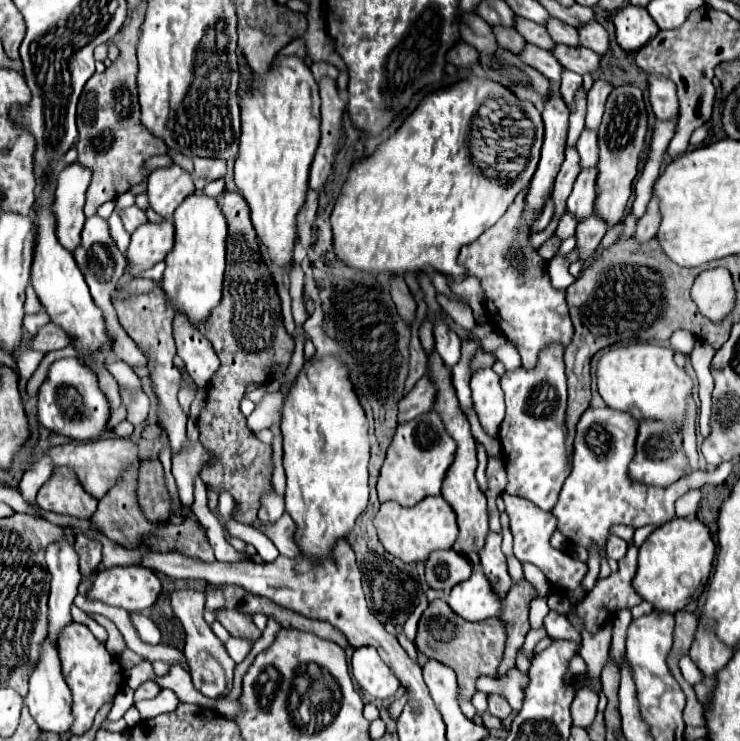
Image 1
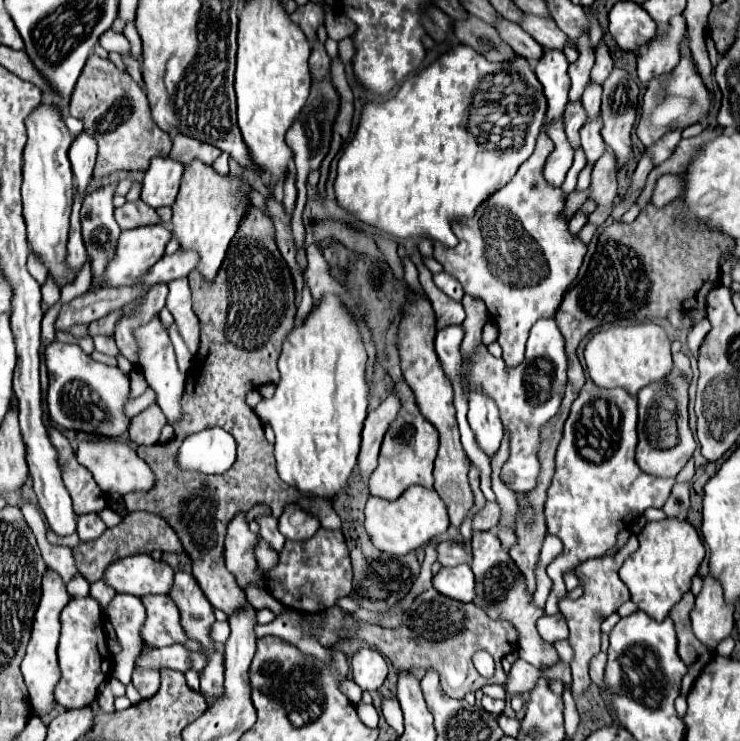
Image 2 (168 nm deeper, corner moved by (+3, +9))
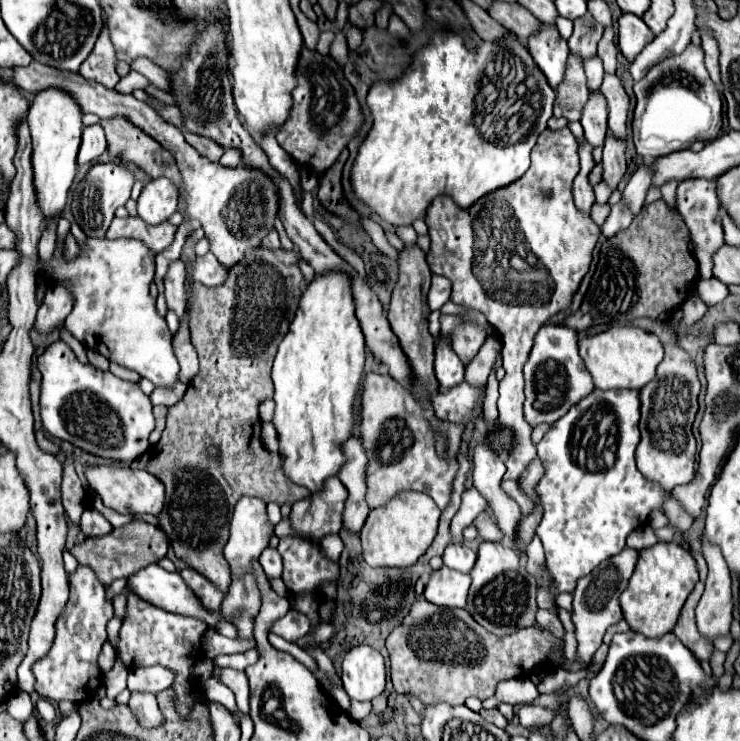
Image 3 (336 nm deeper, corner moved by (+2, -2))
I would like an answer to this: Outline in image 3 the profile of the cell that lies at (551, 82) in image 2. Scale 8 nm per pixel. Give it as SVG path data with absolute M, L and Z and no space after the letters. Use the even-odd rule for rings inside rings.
M542 24L542 28L530 36L528 50L534 56L540 70L546 74L552 88L556 88L566 70L566 58L568 58L568 42L558 34L558 28L550 28L550 24Z

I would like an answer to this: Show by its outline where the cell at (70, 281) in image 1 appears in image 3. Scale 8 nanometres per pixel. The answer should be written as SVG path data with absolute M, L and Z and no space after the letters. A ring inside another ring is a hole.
M46 88L46 92L36 94L36 98L32 100L28 110L28 124L32 132L32 146L34 146L34 154L32 154L34 186L36 186L40 210L48 222L50 218L60 216L76 174L76 154L82 136L82 108L78 108L74 96L62 92L62 88Z

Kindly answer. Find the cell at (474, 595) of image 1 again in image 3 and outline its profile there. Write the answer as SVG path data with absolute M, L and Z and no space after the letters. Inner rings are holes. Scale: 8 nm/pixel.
M442 566L432 572L430 582L424 588L424 598L436 606L446 608L464 608L470 588L470 576L454 572L452 568Z

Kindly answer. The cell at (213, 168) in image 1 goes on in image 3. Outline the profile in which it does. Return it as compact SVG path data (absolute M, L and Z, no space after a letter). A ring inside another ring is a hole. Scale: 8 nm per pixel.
M186 132L184 138L186 138L186 142L188 142L192 148L198 150L198 154L206 156L206 158L212 160L212 162L218 162L220 156L224 154L224 148L222 148L220 144L214 144L214 140L206 140L204 136L194 136L192 132Z

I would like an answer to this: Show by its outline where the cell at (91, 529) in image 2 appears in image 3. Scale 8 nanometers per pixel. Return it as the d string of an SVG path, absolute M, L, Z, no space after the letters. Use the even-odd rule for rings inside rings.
M86 508L80 524L82 524L82 532L92 538L106 536L108 532L112 532L112 524L96 508Z

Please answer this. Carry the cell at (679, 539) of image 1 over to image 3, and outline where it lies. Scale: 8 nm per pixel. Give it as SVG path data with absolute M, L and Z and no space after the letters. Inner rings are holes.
M658 542L640 552L636 570L630 578L628 588L620 596L620 606L624 620L632 632L638 632L648 638L660 638L666 632L674 630L682 604L698 582L698 568L692 554L676 542Z

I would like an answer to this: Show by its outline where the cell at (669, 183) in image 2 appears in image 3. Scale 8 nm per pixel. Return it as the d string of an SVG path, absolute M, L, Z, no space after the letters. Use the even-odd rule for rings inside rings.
M694 178L684 180L678 184L678 212L682 220L690 226L690 236L696 244L696 260L698 260L698 272L700 278L712 278L712 254L724 244L724 232L720 216L716 216L716 210L720 210L720 200L716 198L716 182Z

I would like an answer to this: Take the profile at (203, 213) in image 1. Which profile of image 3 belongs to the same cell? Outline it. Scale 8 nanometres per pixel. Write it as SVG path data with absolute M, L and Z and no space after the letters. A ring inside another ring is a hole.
M36 60L30 66L14 68L14 82L26 92L40 92L48 86L58 86L68 90L84 112L98 114L100 118L128 118L134 126L150 134L156 142L160 142L176 160L180 174L184 178L186 192L186 212L190 218L200 220L204 228L204 236L210 240L210 252L218 256L218 260L232 268L242 260L248 248L260 246L260 242L274 228L274 220L278 214L278 188L276 184L256 168L246 168L246 164L238 164L236 168L222 166L220 162L210 162L184 140L184 134L168 124L152 106L136 100L132 94L120 94L116 90L106 90L96 80L86 80L78 72L62 72L58 68L50 68L38 64ZM230 224L230 228L228 228Z

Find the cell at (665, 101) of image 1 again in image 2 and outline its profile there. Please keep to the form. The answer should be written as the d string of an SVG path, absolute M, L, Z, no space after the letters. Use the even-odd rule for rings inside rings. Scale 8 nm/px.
M677 15L669 23L669 33L663 41L653 41L637 57L637 75L641 83L649 83L653 77L671 73L679 61L679 43L685 33L685 17Z

